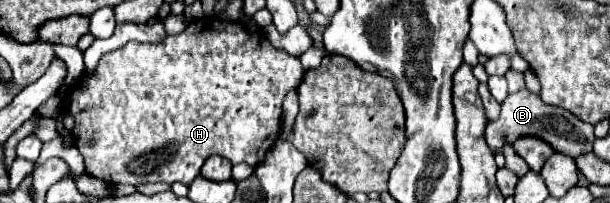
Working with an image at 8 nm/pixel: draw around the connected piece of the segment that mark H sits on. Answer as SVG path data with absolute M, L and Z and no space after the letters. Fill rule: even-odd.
M204 16L204 18L190 22L186 26L186 30L180 32L178 36L166 36L162 42L156 42L156 44L130 42L124 48L102 54L98 66L90 72L84 72L80 82L70 88L70 94L66 96L60 110L64 114L72 114L72 118L74 118L72 136L74 136L76 148L84 156L84 168L86 168L88 176L100 178L108 184L138 186L138 184L148 184L148 182L168 182L168 184L182 182L188 186L200 174L200 168L206 162L206 158L210 158L214 154L228 158L232 164L246 162L250 166L258 166L258 162L262 162L262 154L266 154L266 150L270 150L270 146L276 142L276 136L280 134L280 116L282 116L284 96L300 84L302 76L304 76L304 68L302 68L300 60L292 58L284 50L274 48L262 30L248 34L244 24L232 24L232 22L220 20L216 16Z

